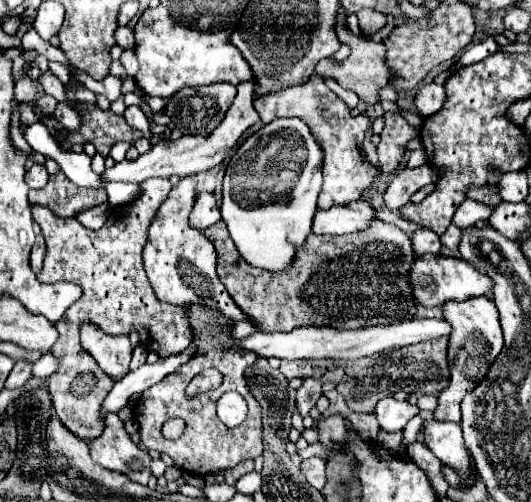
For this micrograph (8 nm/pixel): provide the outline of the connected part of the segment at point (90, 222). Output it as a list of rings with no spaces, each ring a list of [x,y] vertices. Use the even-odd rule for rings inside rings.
[[[102,202],[102,204],[98,204],[98,206],[90,208],[90,210],[80,212],[80,214],[78,214],[78,220],[80,220],[86,228],[90,228],[90,230],[98,230],[98,228],[106,222],[108,210],[110,210],[108,202]]]

